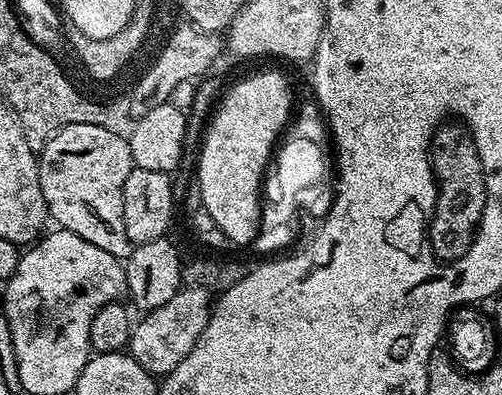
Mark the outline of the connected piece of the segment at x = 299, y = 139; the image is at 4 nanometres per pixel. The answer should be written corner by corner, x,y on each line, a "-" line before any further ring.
294,135
291,141
285,140
277,150
275,154
271,169
267,172
264,180
264,195
267,200
263,202
260,214
260,227
256,233
256,237
253,241
253,250
257,250
260,253
268,253
264,255
270,255
273,253
281,252
282,247
286,246
294,237
294,231
290,227
293,225
296,219
296,211
298,205
296,199
300,192
310,191
317,188
318,184
324,177
324,171
326,169
326,163
324,161
324,155
320,148
321,144
315,142
306,135

